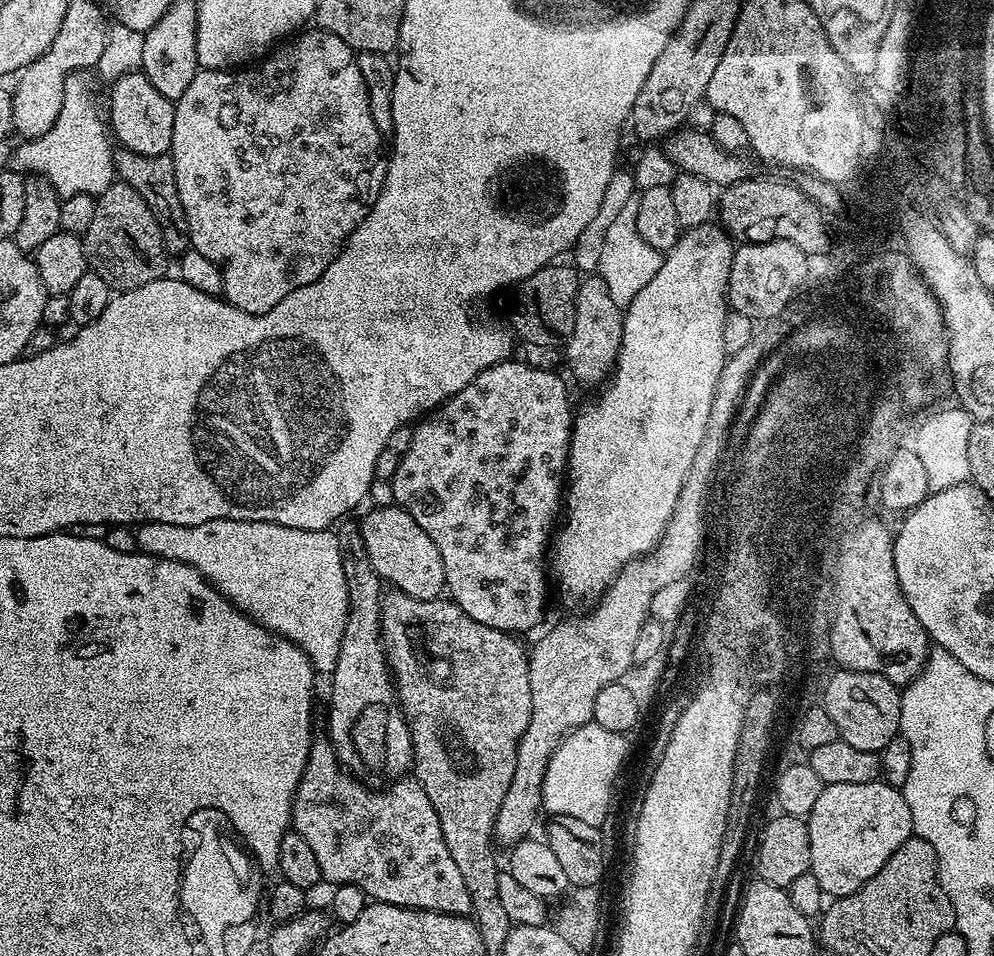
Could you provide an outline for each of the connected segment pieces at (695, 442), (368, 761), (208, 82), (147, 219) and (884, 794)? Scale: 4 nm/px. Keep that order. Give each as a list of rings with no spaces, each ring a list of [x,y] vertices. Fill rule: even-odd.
[[[709,222],[697,228],[689,228],[680,236],[672,249],[666,252],[661,268],[654,278],[647,283],[624,314],[624,333],[622,346],[616,359],[616,367],[612,369],[604,393],[589,404],[579,405],[572,421],[572,441],[568,451],[568,475],[566,477],[566,503],[562,508],[562,527],[555,533],[554,547],[550,552],[550,568],[554,573],[554,584],[560,587],[564,600],[568,604],[584,604],[587,600],[599,601],[607,592],[616,575],[625,566],[640,557],[648,555],[668,528],[670,518],[674,514],[674,506],[678,506],[678,494],[682,494],[682,486],[686,482],[686,474],[690,474],[690,466],[694,466],[694,458],[706,438],[706,426],[710,422],[710,406],[714,406],[714,390],[718,386],[718,378],[724,369],[726,353],[724,350],[724,323],[730,311],[728,303],[728,279],[734,251],[733,237],[724,231],[719,223]]]
[[[352,518],[345,519],[339,525],[338,535],[342,554],[342,574],[346,574],[348,617],[346,630],[342,634],[342,650],[338,650],[338,662],[330,674],[332,693],[328,696],[328,704],[332,709],[328,712],[326,734],[336,751],[336,757],[351,775],[363,780],[369,786],[388,786],[409,775],[414,759],[412,735],[404,711],[400,708],[400,699],[396,696],[396,685],[388,666],[388,658],[384,654],[384,641],[380,639],[382,581],[374,566],[370,566],[370,554],[366,554],[359,523],[355,519],[352,521]]]
[[[323,30],[308,31],[301,31],[295,38],[281,43],[255,66],[248,66],[243,70],[197,71],[190,86],[186,86],[186,94],[175,101],[174,138],[170,159],[174,162],[174,179],[178,181],[178,198],[182,198],[182,210],[186,214],[191,251],[206,254],[206,258],[214,262],[214,266],[220,269],[220,277],[224,283],[223,299],[251,316],[271,312],[291,292],[314,282],[322,275],[326,266],[330,266],[330,262],[334,262],[334,258],[344,249],[352,231],[374,206],[388,169],[386,144],[371,118],[370,98],[359,70],[357,53],[334,34]]]
[[[114,182],[100,193],[96,201],[94,218],[90,221],[88,229],[84,231],[82,239],[91,271],[98,273],[102,282],[106,282],[109,289],[115,290],[117,293],[129,292],[132,288],[141,288],[155,280],[165,279],[167,272],[164,271],[168,268],[170,253],[164,244],[162,230],[158,226],[154,214],[150,214],[150,206],[146,206],[146,202],[142,202],[142,194],[138,194],[138,190],[134,190],[134,186]]]
[[[883,779],[826,784],[806,823],[810,834],[810,872],[822,892],[832,898],[853,896],[882,870],[890,854],[914,834],[903,791],[892,788]]]

